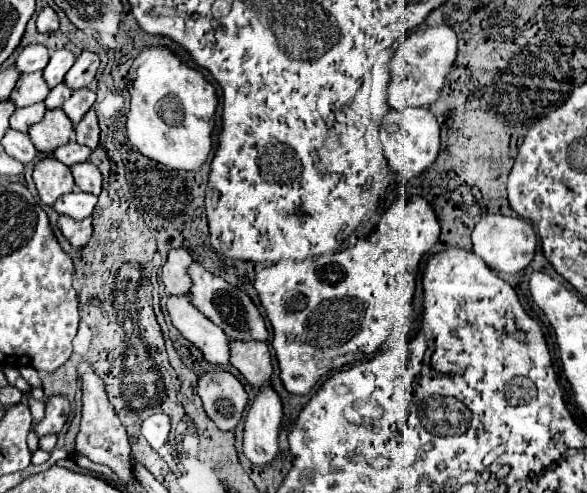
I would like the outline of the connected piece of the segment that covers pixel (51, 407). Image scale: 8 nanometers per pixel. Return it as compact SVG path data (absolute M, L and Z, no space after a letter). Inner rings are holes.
M60 394L50 396L46 402L46 414L34 426L34 432L38 438L48 436L48 434L58 434L66 426L68 418L70 418L70 402Z

